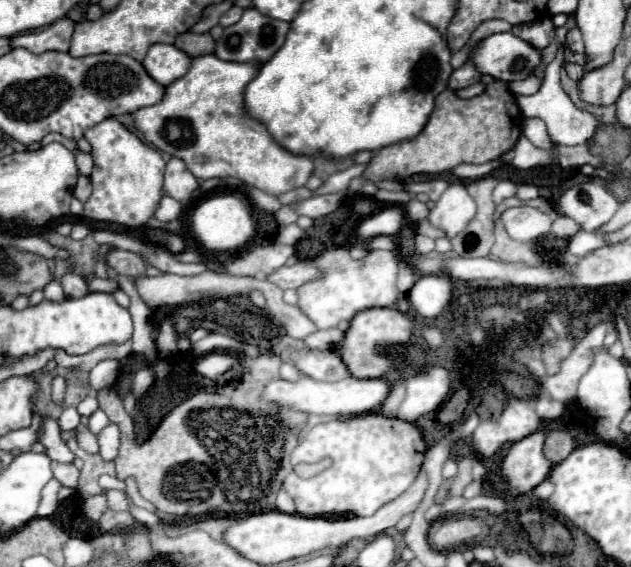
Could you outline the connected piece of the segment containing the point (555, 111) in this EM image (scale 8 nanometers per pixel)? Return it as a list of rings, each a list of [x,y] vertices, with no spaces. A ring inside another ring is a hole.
[[[558,52],[558,56],[546,68],[546,76],[544,76],[544,82],[542,82],[542,88],[534,96],[516,96],[516,102],[518,102],[518,106],[520,106],[524,116],[528,116],[528,118],[536,116],[536,118],[544,120],[552,144],[556,144],[556,146],[560,146],[560,144],[584,144],[594,136],[598,120],[590,112],[578,110],[572,104],[572,100],[568,98],[568,94],[558,86],[562,66],[564,66],[564,56],[562,56],[562,52]]]

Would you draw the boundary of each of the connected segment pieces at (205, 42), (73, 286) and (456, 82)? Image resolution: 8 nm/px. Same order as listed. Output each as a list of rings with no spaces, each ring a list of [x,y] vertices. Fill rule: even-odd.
[[[184,32],[176,38],[174,42],[180,50],[184,50],[188,56],[198,58],[198,56],[206,56],[214,52],[214,40],[208,32],[204,34],[196,34],[196,32]]]
[[[76,274],[62,276],[62,288],[64,288],[68,298],[82,298],[82,296],[90,294],[90,288],[88,288],[86,280],[82,276],[76,276]]]
[[[466,62],[462,68],[452,72],[450,88],[466,88],[470,84],[476,84],[478,80],[480,80],[480,72],[470,62]]]

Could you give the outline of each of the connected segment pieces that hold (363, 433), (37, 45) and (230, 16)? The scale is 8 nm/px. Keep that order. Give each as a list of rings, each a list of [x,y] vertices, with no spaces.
[[[362,414],[362,416],[354,416],[354,418],[348,418],[348,420],[332,420],[332,422],[326,422],[326,424],[318,424],[314,426],[306,436],[304,440],[292,450],[290,454],[290,464],[294,466],[294,472],[290,472],[284,480],[284,490],[292,496],[294,504],[296,504],[296,512],[302,514],[302,516],[324,516],[324,514],[338,514],[338,516],[346,516],[346,514],[354,514],[354,516],[372,516],[378,508],[382,508],[386,502],[398,498],[418,476],[420,468],[422,468],[422,460],[424,460],[424,452],[426,452],[426,442],[422,438],[422,432],[410,424],[410,422],[404,422],[404,420],[398,420],[398,418],[386,418],[382,414]]]
[[[60,18],[58,22],[28,34],[12,38],[12,48],[28,48],[30,52],[58,50],[66,52],[70,48],[70,38],[74,32],[74,22],[70,18]]]
[[[232,6],[222,18],[220,18],[220,26],[222,28],[226,28],[226,26],[230,26],[230,24],[236,24],[238,20],[240,20],[240,16],[242,16],[242,8],[240,6]]]

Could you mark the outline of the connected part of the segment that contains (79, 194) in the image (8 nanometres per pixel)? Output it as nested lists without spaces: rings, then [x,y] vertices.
[[[80,176],[80,178],[78,178],[78,184],[76,184],[76,188],[74,188],[74,196],[76,196],[80,202],[86,202],[90,194],[92,194],[90,178],[88,178],[88,176]]]

